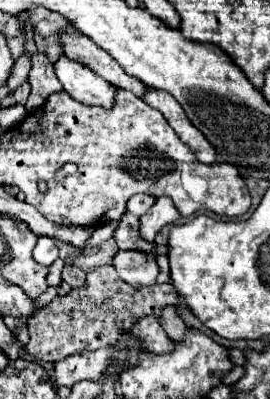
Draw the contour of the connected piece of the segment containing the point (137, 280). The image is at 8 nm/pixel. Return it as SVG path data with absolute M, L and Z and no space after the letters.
M119 251L113 259L113 267L119 277L133 287L155 285L159 275L159 265L155 263L153 253L143 251Z

